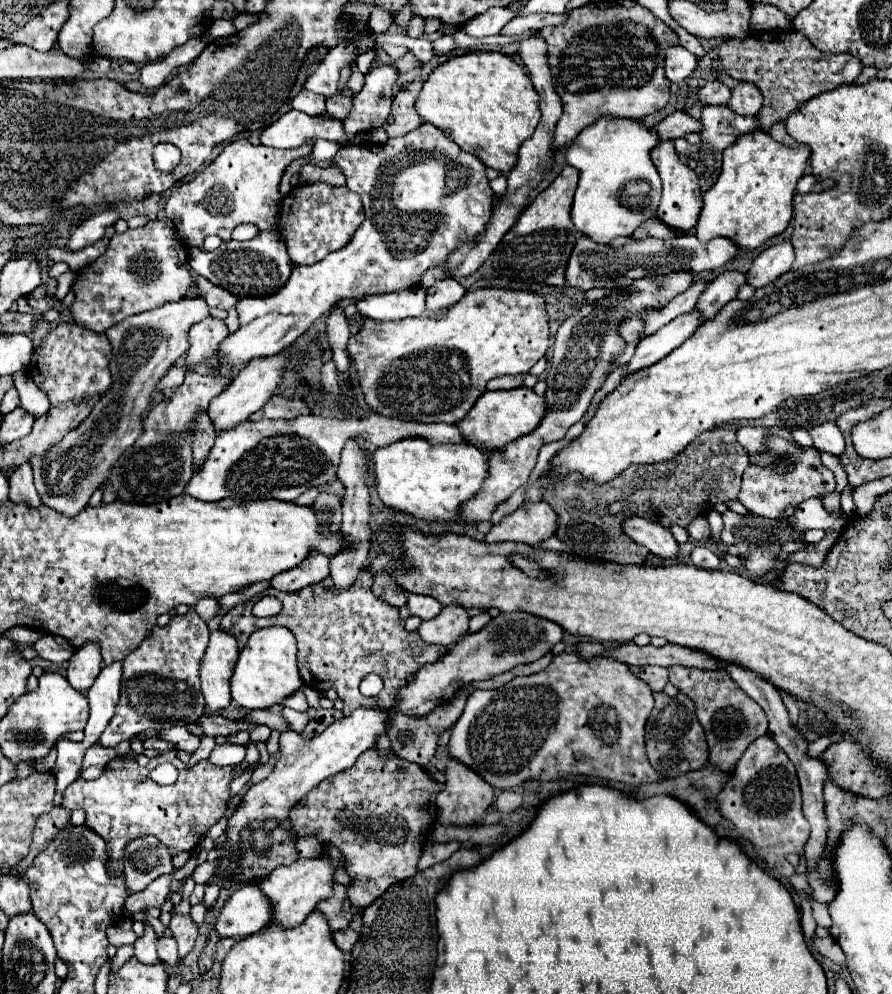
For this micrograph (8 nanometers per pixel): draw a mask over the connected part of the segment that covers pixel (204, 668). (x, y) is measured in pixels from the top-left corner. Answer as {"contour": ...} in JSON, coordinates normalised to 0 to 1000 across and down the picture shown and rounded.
{"contour":[[[248,634],[237,636],[234,650],[225,668],[225,696],[230,702],[230,720],[248,718],[259,708],[257,684],[266,668],[268,654],[263,642]]]}

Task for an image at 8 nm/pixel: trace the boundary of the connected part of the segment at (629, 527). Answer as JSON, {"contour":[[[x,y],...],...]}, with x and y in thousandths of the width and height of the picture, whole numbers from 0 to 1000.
{"contour":[[[716,519],[701,521],[696,525],[696,531],[698,531],[701,539],[705,539],[714,547],[721,547],[732,559],[737,559],[746,565],[757,563],[757,555],[759,555],[761,547],[757,545],[750,531],[746,531],[737,525],[716,521]]]}

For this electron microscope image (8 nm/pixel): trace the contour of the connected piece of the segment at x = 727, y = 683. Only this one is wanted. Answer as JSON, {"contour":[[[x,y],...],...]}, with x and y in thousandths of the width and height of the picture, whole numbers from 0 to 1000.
{"contour":[[[752,670],[750,686],[779,706],[781,722],[790,734],[790,744],[795,751],[795,769],[804,775],[820,777],[835,753],[846,742],[860,738],[858,716],[820,684],[820,680],[813,674],[779,674]]]}

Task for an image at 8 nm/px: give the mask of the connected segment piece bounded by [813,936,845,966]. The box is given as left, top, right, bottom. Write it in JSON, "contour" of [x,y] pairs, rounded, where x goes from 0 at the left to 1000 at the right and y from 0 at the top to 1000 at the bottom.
{"contour":[[[914,942],[914,954],[916,954],[916,958],[920,960],[920,962],[927,962],[929,966],[934,966],[936,970],[947,970],[947,962],[945,962],[945,956],[941,954],[941,950],[932,944],[932,942],[927,942],[927,944],[916,944]]]}

